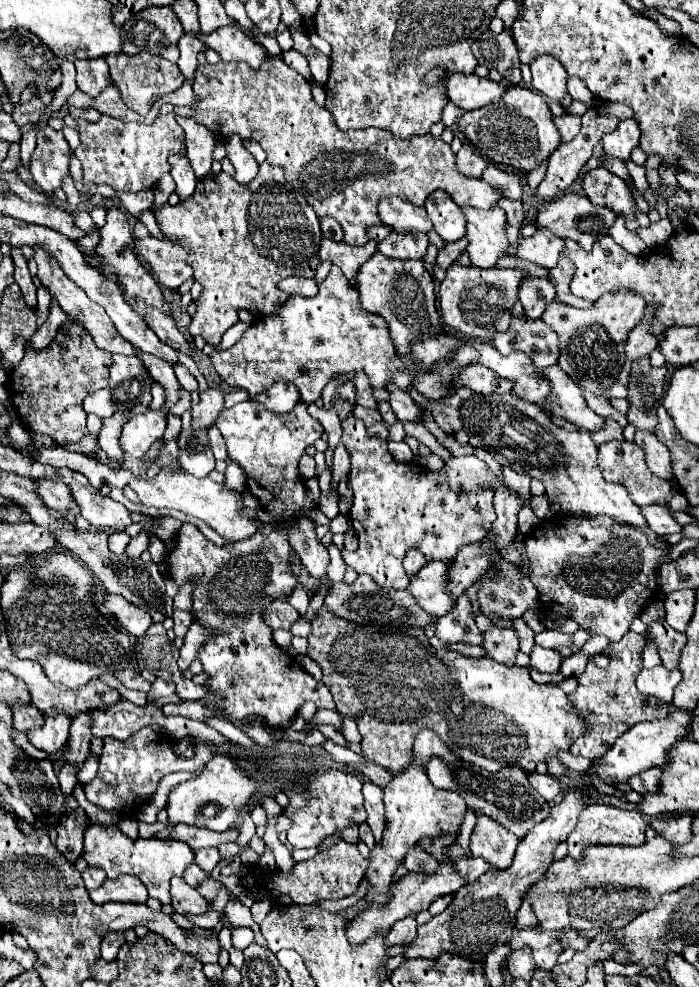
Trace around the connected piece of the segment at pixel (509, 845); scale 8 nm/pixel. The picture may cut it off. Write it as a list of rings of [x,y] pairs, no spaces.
[[[477,814],[477,824],[471,836],[471,856],[481,856],[491,868],[505,870],[511,866],[519,840],[491,818]]]

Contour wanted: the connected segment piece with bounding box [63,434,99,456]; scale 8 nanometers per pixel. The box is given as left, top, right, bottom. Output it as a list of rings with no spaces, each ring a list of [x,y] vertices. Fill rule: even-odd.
[[[85,434],[85,436],[81,438],[81,442],[67,442],[67,444],[63,444],[63,448],[75,450],[75,452],[81,452],[81,454],[87,456],[87,454],[97,452],[97,450],[99,450],[99,444],[97,444],[97,438],[95,438],[95,436]]]

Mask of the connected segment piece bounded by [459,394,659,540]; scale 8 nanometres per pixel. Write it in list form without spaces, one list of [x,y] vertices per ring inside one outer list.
[[[473,394],[461,406],[459,414],[463,420],[463,430],[469,434],[469,442],[475,448],[483,448],[509,464],[515,472],[527,472],[531,478],[541,478],[549,500],[561,506],[561,512],[573,516],[599,516],[607,514],[625,524],[641,528],[649,540],[659,536],[649,532],[639,506],[633,504],[629,494],[621,484],[609,484],[603,478],[603,470],[597,464],[597,446],[587,430],[567,432],[551,422],[537,404],[521,402],[513,394]]]

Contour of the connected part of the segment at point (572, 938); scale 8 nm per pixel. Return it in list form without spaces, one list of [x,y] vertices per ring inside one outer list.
[[[568,929],[564,933],[562,933],[557,940],[562,945],[562,951],[567,948],[573,948],[576,951],[583,951],[586,949],[589,940],[586,938],[578,937],[577,931],[574,929]]]

